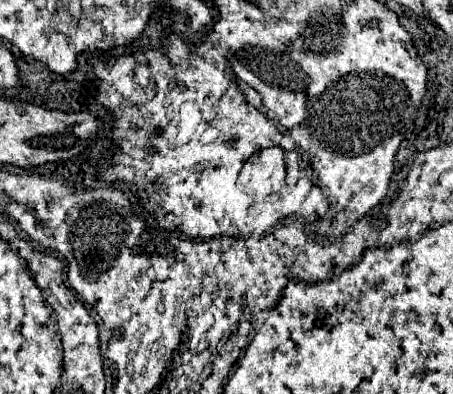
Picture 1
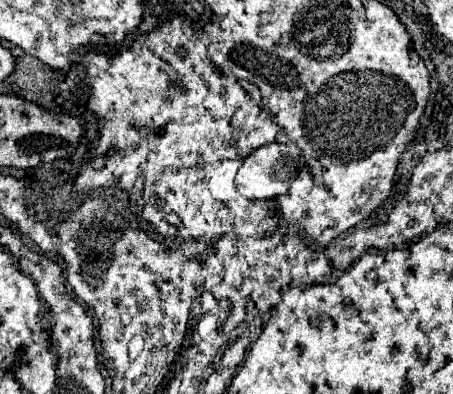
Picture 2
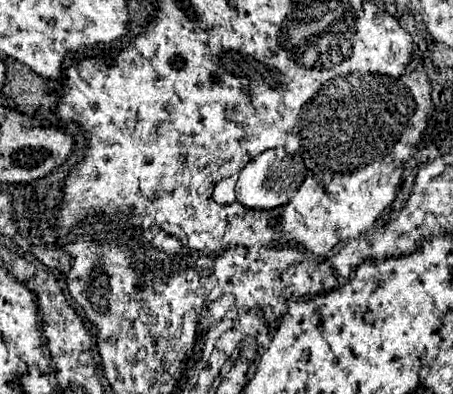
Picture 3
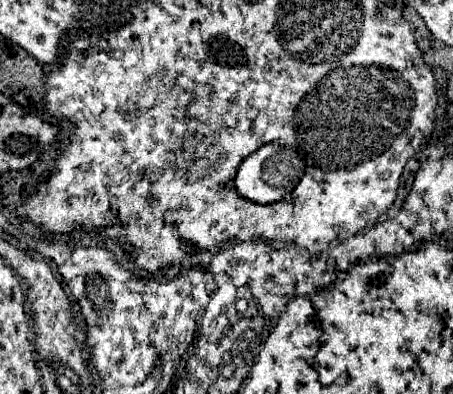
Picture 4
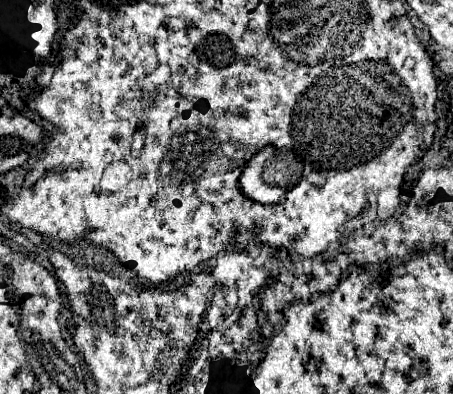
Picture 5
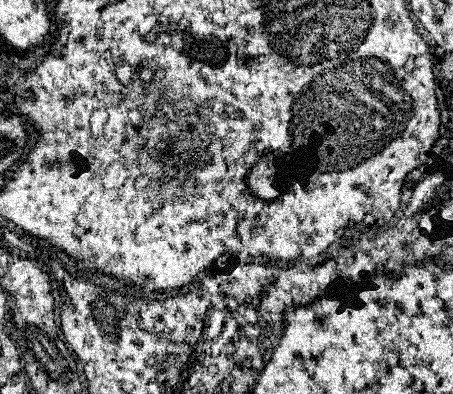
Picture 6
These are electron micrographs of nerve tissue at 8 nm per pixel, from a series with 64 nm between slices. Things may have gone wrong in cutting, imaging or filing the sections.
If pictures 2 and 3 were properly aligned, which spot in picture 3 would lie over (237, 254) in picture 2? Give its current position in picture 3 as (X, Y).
(240, 262)

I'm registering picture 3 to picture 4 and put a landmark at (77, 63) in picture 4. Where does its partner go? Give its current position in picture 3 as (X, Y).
(75, 75)

